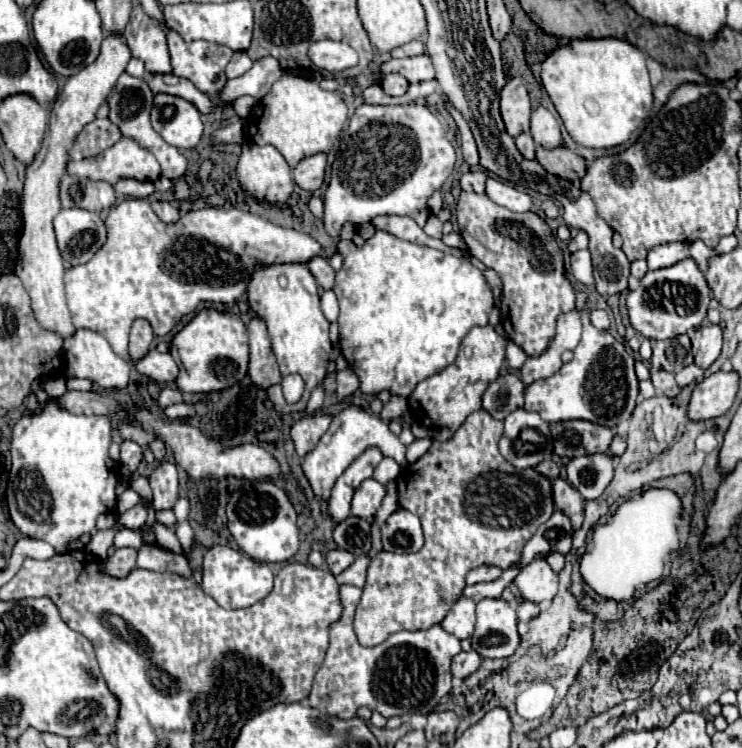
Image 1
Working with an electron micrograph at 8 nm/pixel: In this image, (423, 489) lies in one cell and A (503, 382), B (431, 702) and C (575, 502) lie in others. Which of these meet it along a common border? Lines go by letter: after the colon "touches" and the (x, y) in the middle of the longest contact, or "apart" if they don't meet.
A: touches (491, 415)
B: touches (384, 639)
C: touches (552, 495)

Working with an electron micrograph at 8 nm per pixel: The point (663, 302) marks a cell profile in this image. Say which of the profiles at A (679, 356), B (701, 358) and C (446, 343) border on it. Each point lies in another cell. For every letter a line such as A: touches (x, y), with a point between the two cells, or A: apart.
A: touches (665, 339)
B: touches (696, 327)
C: apart

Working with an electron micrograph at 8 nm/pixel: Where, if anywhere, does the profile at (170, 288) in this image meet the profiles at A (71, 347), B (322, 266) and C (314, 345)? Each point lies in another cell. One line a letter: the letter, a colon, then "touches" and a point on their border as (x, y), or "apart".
A: touches (107, 341)
B: touches (311, 259)
C: touches (271, 265)

